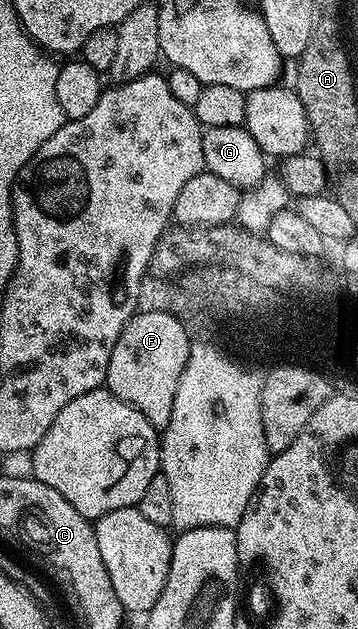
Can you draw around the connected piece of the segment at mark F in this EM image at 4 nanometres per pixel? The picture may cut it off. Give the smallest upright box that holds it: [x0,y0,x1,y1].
[105,308,191,432]

